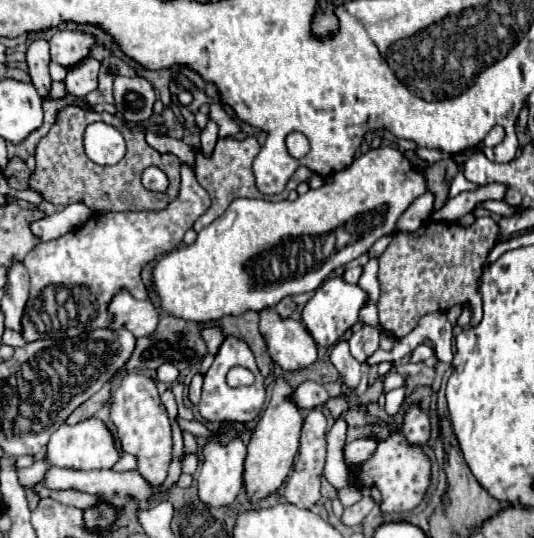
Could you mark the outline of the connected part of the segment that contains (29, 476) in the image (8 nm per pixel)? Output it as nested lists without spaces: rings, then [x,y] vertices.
[[[41,456],[41,458],[35,460],[33,466],[23,468],[23,470],[19,472],[19,480],[23,480],[23,486],[25,486],[25,488],[35,486],[37,482],[43,480],[43,476],[45,476],[45,472],[47,472],[47,466],[49,466],[47,456]]]

